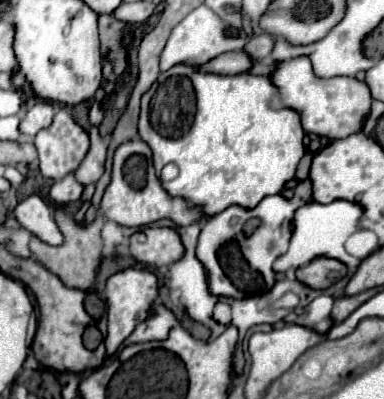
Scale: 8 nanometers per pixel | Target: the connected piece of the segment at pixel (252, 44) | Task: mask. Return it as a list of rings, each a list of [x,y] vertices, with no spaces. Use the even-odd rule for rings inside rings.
[[[259,34],[259,36],[255,36],[255,38],[251,38],[247,42],[245,52],[249,56],[253,56],[255,60],[257,58],[267,58],[271,54],[273,46],[275,46],[275,36],[271,36],[271,34]]]

